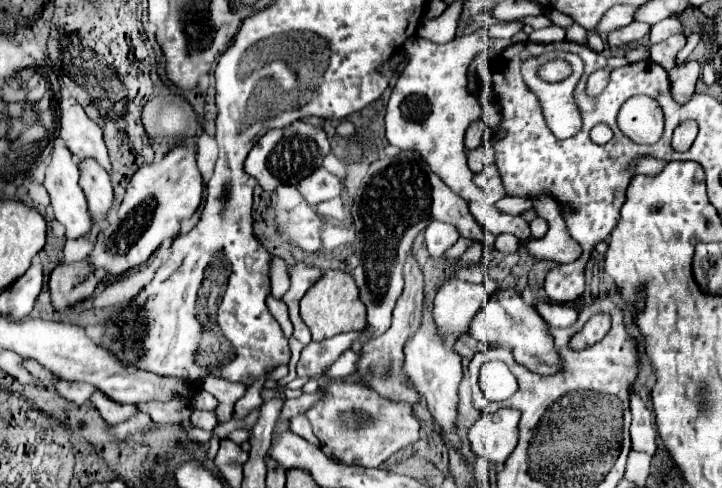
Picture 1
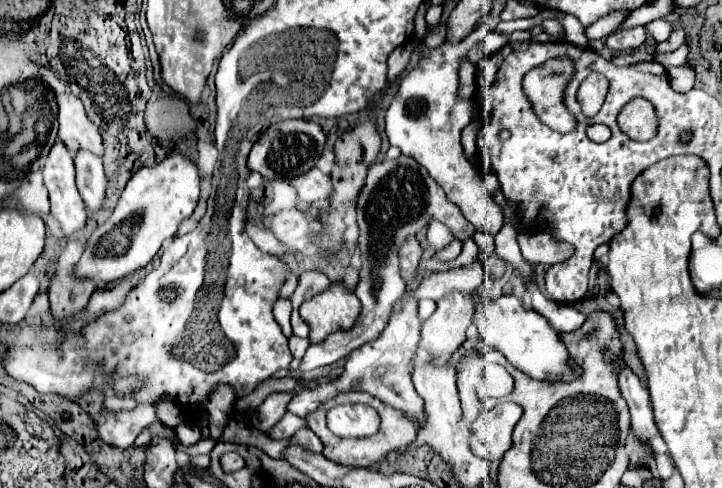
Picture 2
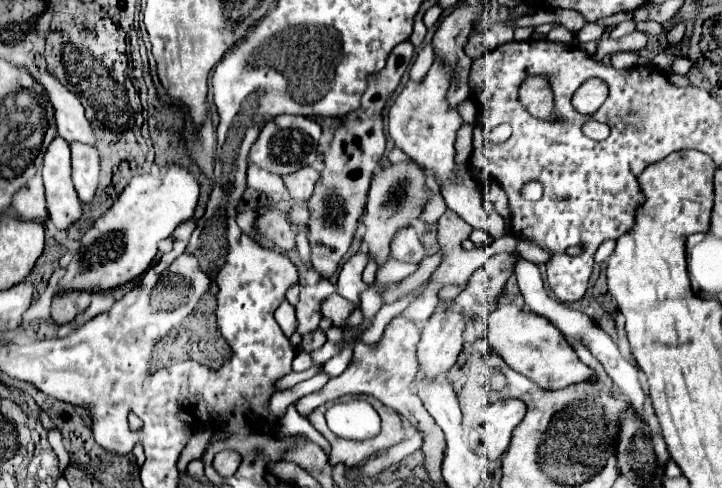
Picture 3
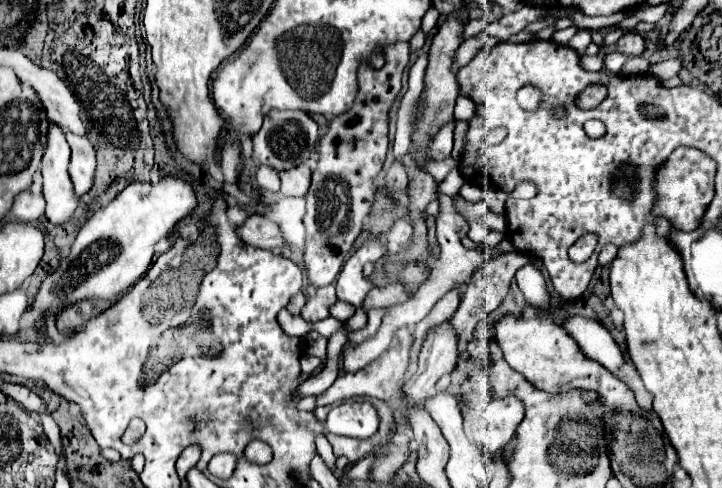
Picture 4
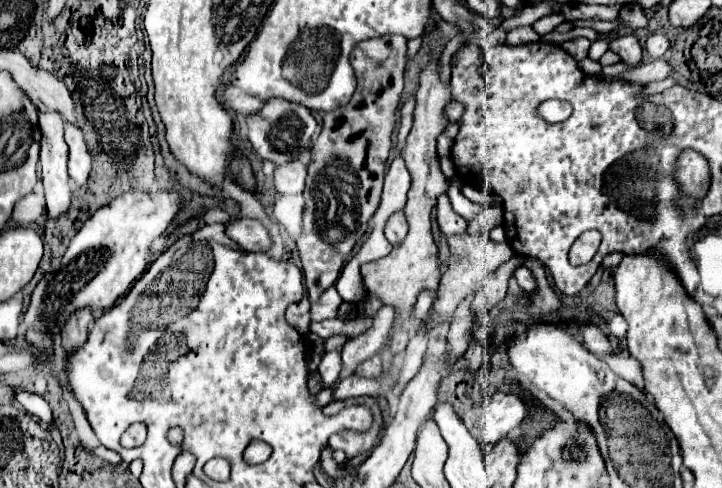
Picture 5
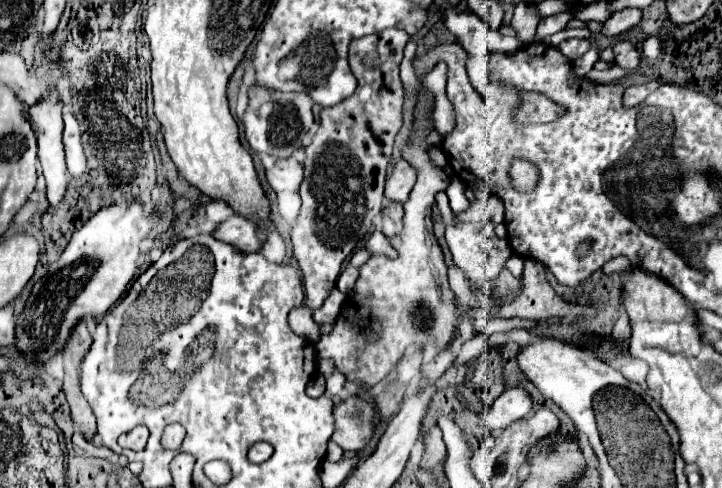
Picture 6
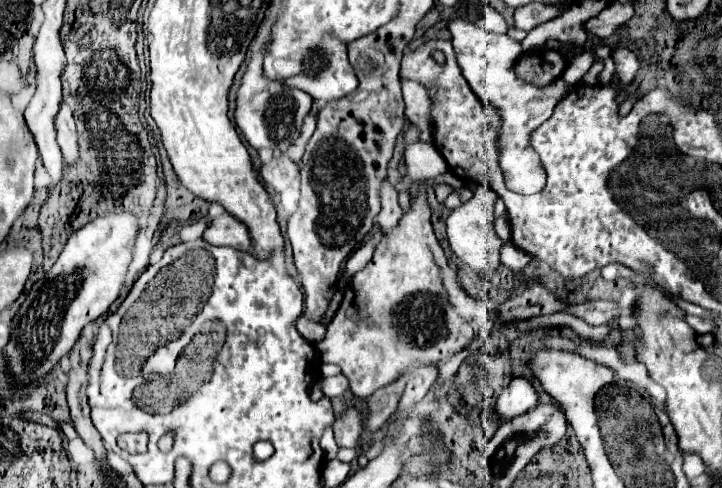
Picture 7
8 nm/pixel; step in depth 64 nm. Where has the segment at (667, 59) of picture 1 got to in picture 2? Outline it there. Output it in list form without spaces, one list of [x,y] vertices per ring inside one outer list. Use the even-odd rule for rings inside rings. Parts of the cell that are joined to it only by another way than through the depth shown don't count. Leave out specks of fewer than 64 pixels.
[[[672,30],[670,38],[668,38],[666,42],[662,42],[662,44],[658,44],[658,46],[656,46],[656,54],[660,54],[660,52],[672,52],[672,50],[680,48],[684,42],[686,42],[684,30]]]

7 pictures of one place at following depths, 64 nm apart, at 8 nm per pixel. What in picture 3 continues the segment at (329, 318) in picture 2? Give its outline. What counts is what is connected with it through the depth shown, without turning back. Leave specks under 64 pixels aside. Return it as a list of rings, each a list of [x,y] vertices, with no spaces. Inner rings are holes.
[[[334,292],[330,298],[322,302],[322,316],[330,318],[334,326],[342,326],[344,320],[354,312],[354,304],[342,298],[338,292]],[[314,330],[314,332],[308,332],[306,336],[302,336],[302,350],[304,352],[314,352],[316,348],[322,348],[326,342],[326,334],[322,330]]]

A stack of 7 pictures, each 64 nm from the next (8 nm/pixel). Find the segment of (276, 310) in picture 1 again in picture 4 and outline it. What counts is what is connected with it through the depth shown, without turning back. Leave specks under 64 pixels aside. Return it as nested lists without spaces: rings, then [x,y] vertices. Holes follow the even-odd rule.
[[[286,308],[278,314],[278,322],[280,326],[290,334],[290,336],[304,336],[308,332],[308,322],[302,318],[292,316]]]

